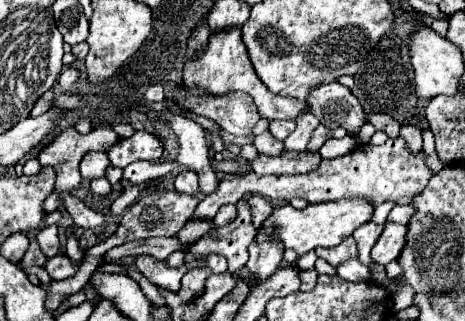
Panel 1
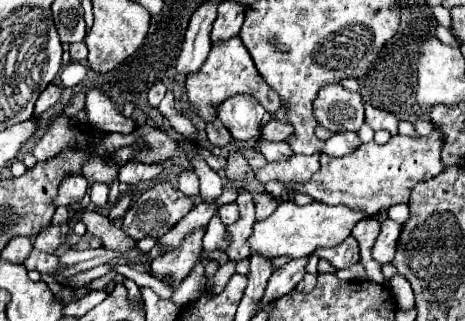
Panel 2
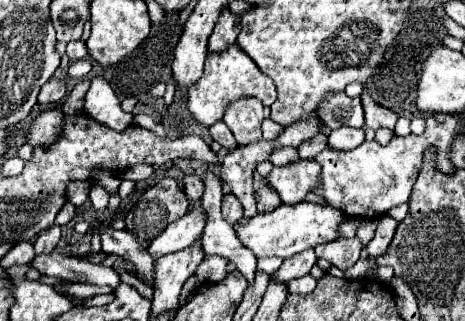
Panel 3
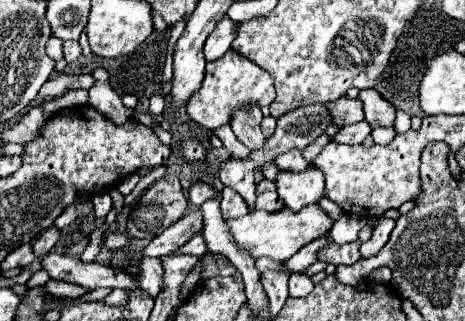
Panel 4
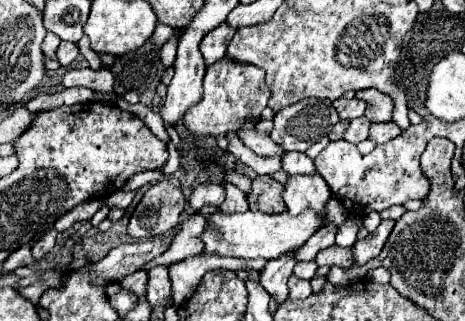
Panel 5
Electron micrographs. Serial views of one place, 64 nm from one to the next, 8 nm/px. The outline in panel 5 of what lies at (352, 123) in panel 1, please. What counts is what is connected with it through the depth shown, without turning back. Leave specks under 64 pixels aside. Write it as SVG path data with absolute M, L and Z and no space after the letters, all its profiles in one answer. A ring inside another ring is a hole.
M338 98L338 100L334 100L332 104L334 104L334 108L338 110L340 120L346 120L346 118L348 118L348 120L358 118L358 116L362 116L364 110L366 110L366 104L364 104L362 100L358 100L358 98L352 98L352 100Z

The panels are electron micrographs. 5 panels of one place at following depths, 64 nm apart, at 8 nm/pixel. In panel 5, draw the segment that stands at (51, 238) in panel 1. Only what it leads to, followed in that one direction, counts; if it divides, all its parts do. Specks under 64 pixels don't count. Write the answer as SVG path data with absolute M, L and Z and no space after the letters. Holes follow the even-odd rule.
M50 230L50 232L46 232L46 234L32 246L32 256L34 256L34 260L44 258L44 256L54 248L54 244L56 244L56 230Z

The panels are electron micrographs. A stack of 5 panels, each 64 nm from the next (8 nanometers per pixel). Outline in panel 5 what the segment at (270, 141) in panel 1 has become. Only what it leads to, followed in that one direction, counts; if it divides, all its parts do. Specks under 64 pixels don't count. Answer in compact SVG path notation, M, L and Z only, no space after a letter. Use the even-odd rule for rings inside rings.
M288 152L282 158L282 168L288 174L316 174L312 158L308 158L306 154L300 154L300 152Z

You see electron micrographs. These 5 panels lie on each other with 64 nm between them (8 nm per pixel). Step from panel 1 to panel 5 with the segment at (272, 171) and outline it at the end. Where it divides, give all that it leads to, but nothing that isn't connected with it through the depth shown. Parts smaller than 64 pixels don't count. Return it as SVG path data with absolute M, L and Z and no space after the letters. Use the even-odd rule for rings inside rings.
M320 174L290 176L284 184L282 198L290 216L298 216L304 210L314 210L320 218L326 218L326 204L332 198L332 192Z

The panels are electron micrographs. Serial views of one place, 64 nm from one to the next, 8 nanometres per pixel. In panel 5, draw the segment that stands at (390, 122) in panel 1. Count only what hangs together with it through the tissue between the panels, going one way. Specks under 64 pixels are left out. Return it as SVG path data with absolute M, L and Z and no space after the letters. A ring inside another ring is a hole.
M366 88L366 90L356 92L356 98L364 100L368 104L366 116L370 122L388 122L392 118L392 108L394 108L392 98L382 94L380 90Z

